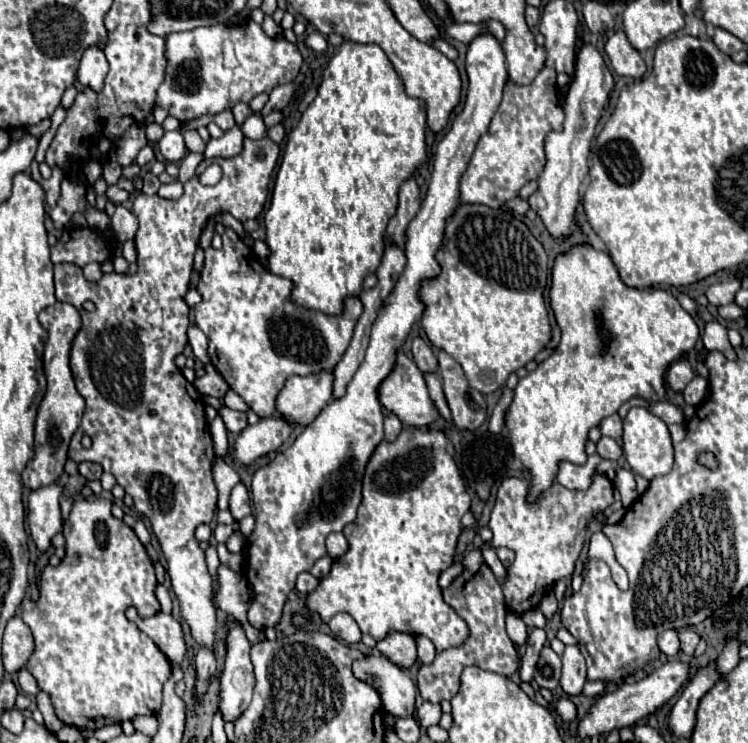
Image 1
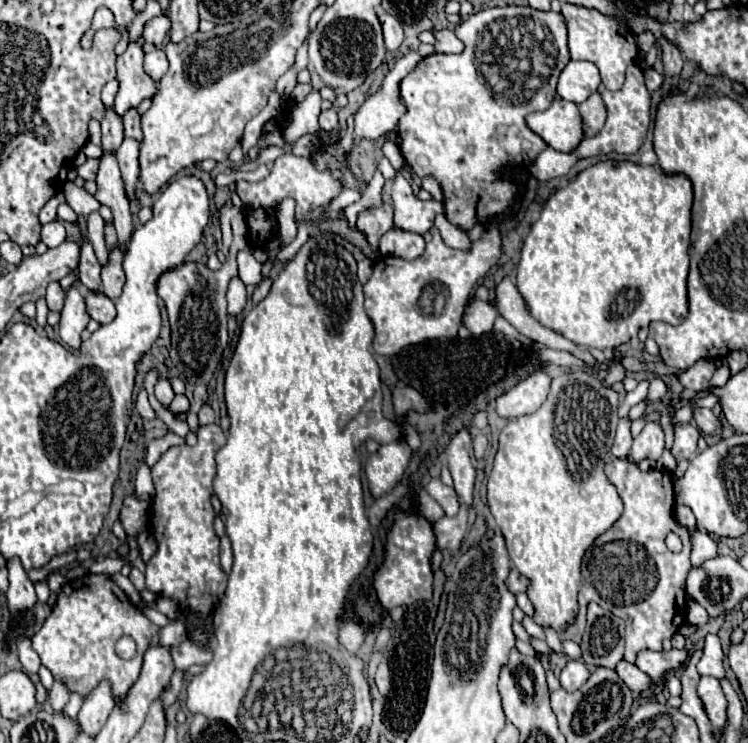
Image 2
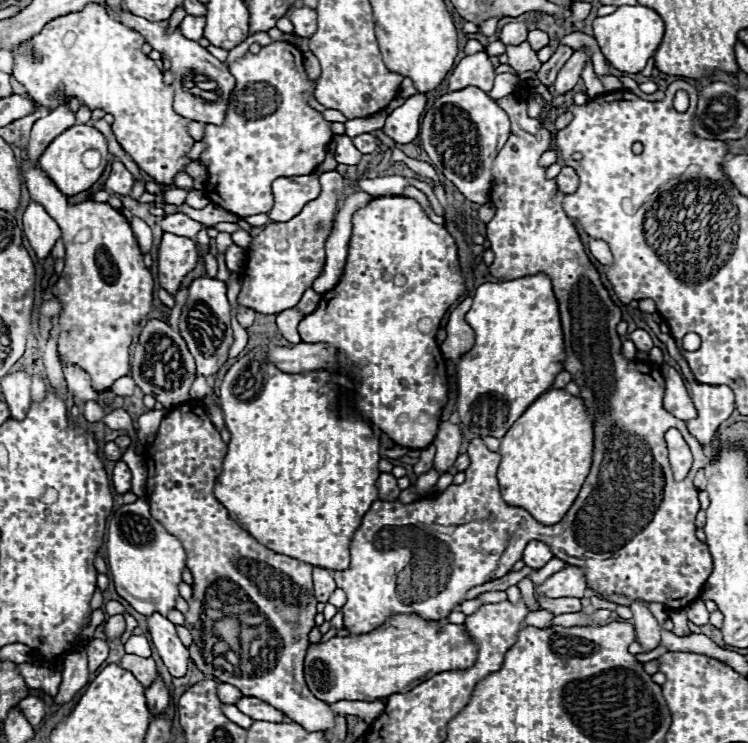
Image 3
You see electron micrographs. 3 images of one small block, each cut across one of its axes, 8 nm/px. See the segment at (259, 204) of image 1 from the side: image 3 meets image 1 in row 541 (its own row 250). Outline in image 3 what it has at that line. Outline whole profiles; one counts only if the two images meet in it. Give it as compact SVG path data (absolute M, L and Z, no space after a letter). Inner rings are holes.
M166 234L158 248L158 282L172 296L178 292L184 276L196 268L198 250L190 238Z

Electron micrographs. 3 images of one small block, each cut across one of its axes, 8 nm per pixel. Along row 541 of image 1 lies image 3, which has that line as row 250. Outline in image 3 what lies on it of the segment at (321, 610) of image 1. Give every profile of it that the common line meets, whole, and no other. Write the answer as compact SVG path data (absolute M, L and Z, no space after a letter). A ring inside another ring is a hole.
M378 196L354 212L344 274L332 290L322 294L318 310L300 320L298 332L304 342L330 344L350 358L354 364L350 380L360 394L352 402L362 418L376 424L400 446L426 448L438 432L440 414L448 400L444 356L436 344L436 332L464 288L458 248L444 224L434 224L414 198Z

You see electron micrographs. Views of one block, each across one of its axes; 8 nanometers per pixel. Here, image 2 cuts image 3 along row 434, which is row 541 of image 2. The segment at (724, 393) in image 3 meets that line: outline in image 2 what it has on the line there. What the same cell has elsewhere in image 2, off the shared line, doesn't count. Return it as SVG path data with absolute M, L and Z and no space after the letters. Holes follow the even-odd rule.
M696 530L694 540L692 540L692 558L690 558L692 564L700 566L702 562L706 562L708 558L714 558L714 556L718 556L714 538L704 530Z

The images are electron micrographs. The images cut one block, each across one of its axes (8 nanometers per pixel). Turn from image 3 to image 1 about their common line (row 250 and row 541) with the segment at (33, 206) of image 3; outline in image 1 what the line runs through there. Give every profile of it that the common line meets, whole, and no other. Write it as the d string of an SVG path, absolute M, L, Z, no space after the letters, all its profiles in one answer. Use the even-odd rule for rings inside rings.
M54 482L30 492L28 498L28 528L38 550L46 550L56 532L62 530L60 496L64 486Z

